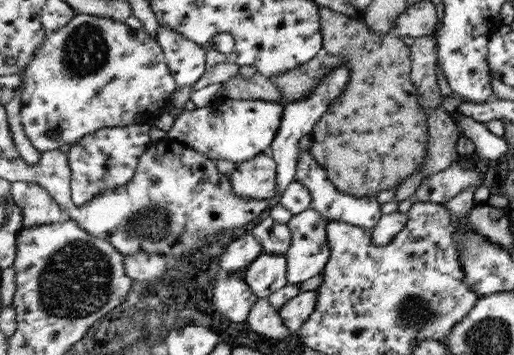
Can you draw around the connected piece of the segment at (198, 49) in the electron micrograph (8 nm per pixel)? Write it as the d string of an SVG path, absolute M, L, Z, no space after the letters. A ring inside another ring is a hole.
M161 25L158 41L166 52L179 89L193 86L205 76L206 48L203 45L169 25Z

